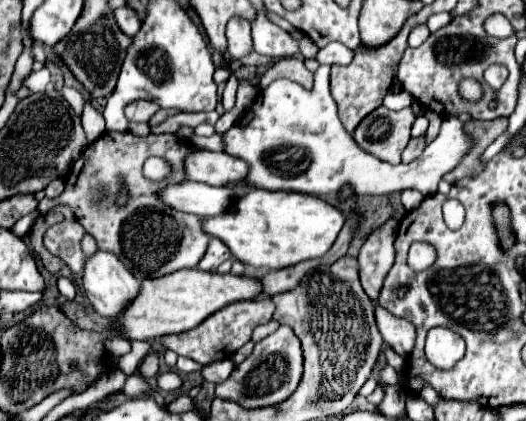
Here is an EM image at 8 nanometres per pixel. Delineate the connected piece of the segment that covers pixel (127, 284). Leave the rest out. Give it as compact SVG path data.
M98 250L90 258L86 258L82 272L82 286L94 310L108 320L116 320L116 316L128 306L128 300L132 300L134 294L140 290L140 282L128 272L122 260L114 252L104 252L104 250Z

